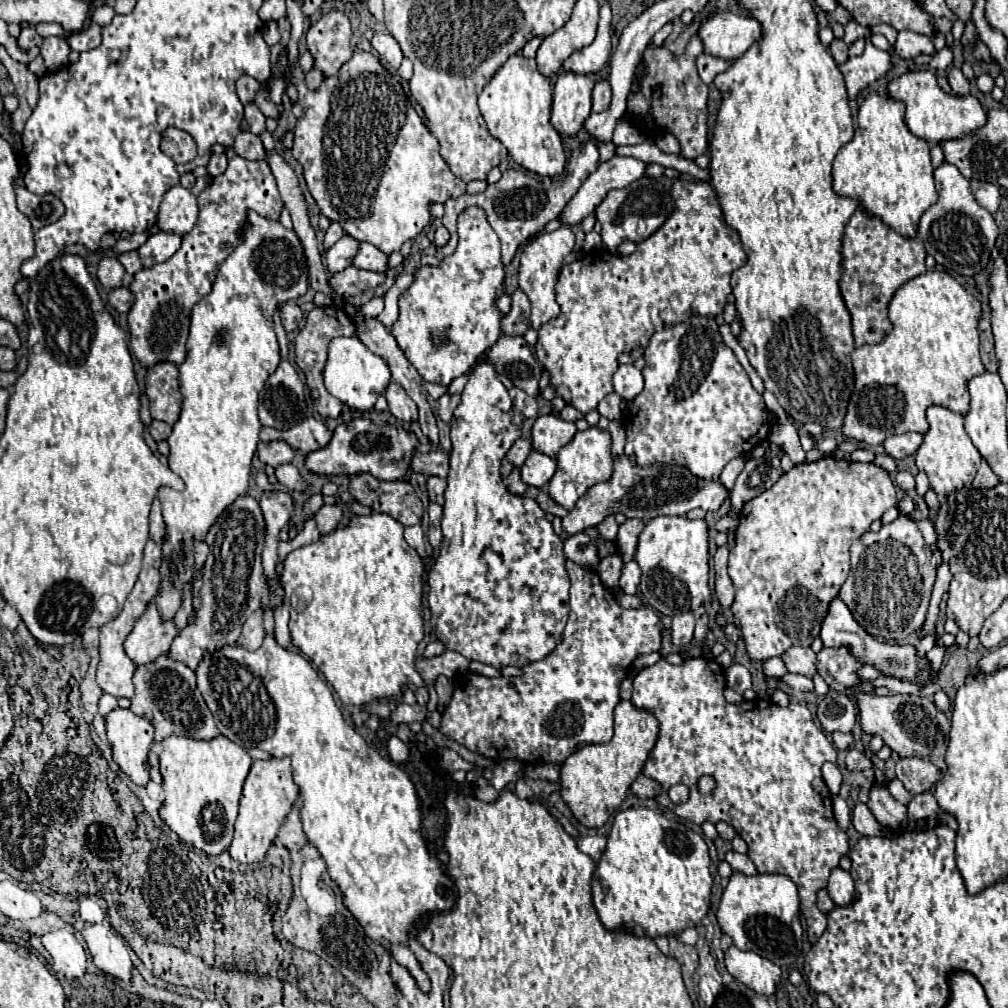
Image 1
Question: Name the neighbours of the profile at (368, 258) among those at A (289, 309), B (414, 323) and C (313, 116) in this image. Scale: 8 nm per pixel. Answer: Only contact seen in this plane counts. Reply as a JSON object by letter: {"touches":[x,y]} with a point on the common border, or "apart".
{"A":"apart","B":"apart","C":{"touches":[376,246]}}

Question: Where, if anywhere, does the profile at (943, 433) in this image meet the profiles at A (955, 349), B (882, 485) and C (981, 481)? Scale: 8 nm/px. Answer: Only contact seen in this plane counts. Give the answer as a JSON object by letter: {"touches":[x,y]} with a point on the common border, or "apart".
{"A":{"touches":[938,405]},"B":"apart","C":{"touches":[976,471]}}

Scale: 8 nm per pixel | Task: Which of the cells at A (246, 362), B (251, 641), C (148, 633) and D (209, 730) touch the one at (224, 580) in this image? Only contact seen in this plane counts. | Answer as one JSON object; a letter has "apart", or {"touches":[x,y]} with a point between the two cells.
{"A":{"touches":[221,513]},"B":{"touches":[247,618]},"C":{"touches":[172,641]},"D":{"touches":[181,661]}}

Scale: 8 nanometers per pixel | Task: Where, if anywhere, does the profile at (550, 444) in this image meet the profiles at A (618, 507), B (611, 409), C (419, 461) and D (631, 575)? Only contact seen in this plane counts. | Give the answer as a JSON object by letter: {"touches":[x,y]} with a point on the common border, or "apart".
{"A":"apart","B":"apart","C":"apart","D":"apart"}

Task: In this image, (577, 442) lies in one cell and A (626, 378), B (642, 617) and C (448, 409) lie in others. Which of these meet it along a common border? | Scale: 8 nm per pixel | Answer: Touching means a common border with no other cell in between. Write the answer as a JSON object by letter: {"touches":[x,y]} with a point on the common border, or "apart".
{"A":"apart","B":"apart","C":"apart"}

